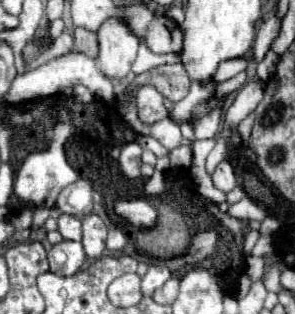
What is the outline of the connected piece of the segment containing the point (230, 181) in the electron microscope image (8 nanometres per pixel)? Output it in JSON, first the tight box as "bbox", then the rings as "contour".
{"bbox":[213,160,237,192],"contour":[[[223,160],[217,166],[217,170],[213,172],[213,184],[215,184],[215,188],[219,188],[223,192],[231,192],[237,186],[235,172],[233,172],[233,168],[231,168],[231,164],[227,160]]]}

